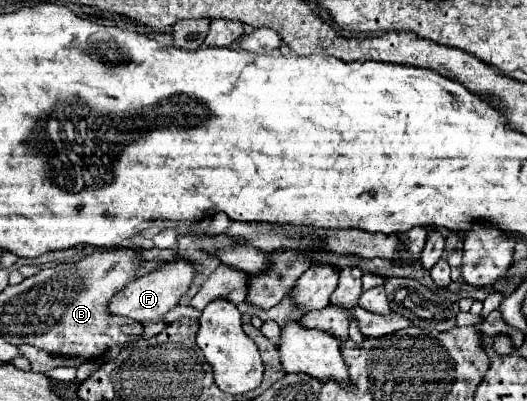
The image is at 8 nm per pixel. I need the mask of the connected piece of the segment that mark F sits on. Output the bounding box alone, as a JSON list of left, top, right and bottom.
[109,256,201,322]

